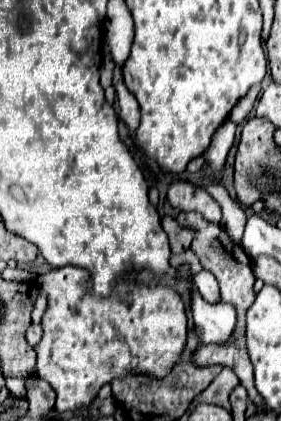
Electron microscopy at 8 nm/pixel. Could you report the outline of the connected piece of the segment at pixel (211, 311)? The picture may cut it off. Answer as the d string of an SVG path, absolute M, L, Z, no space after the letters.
M193 288L191 310L195 320L195 332L203 344L211 344L211 342L223 344L229 340L235 326L235 310L231 304L225 304L225 302L209 304Z

